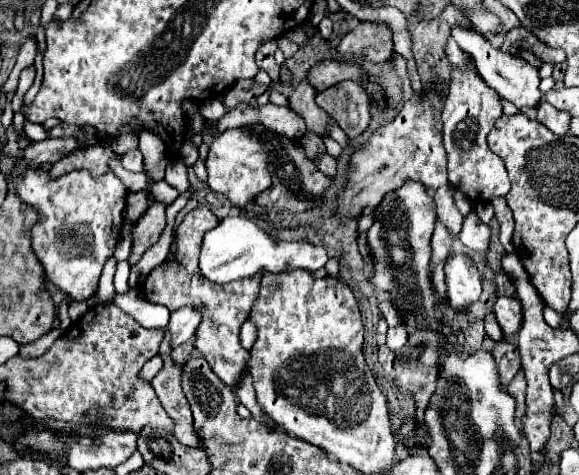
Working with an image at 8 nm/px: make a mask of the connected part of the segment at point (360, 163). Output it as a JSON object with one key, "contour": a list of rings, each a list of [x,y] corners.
{"contour":[[[432,92],[424,94],[422,98],[408,100],[392,122],[388,122],[386,126],[380,126],[370,136],[370,140],[364,146],[360,146],[358,150],[352,152],[350,166],[348,166],[348,182],[344,184],[340,194],[336,196],[336,220],[340,224],[344,224],[346,220],[358,218],[364,212],[364,208],[376,208],[380,204],[380,198],[388,190],[400,188],[406,178],[422,182],[424,186],[428,186],[428,190],[436,190],[436,188],[448,184],[448,176],[446,176],[446,150],[442,146],[442,124],[434,116],[434,110],[442,110],[442,102]]]}

